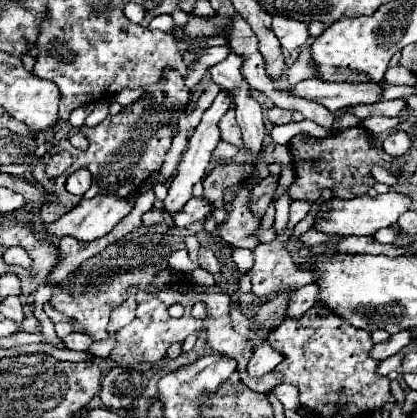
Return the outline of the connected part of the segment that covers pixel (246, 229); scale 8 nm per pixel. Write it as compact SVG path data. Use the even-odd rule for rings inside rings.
M243 187L243 189L239 189L239 193L233 201L233 211L229 213L229 223L225 221L219 227L219 235L233 247L253 249L257 245L257 239L253 239L253 231L259 227L261 217L255 217L249 213L247 201L249 201L249 189Z

